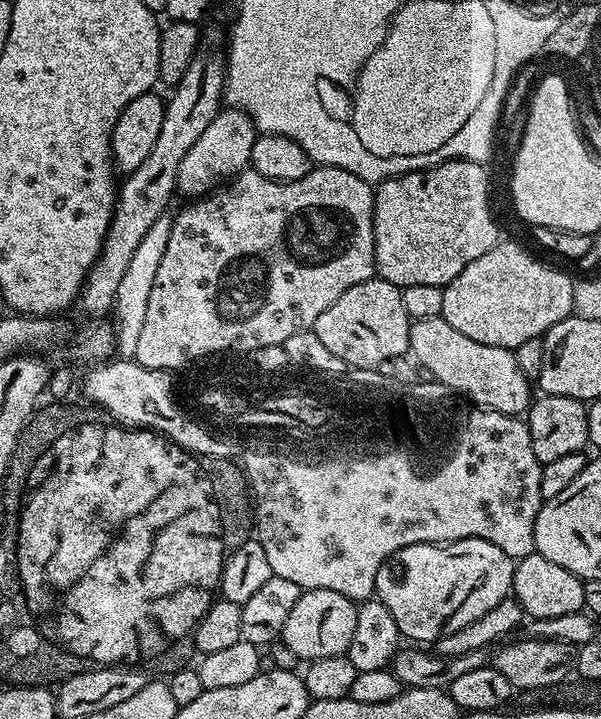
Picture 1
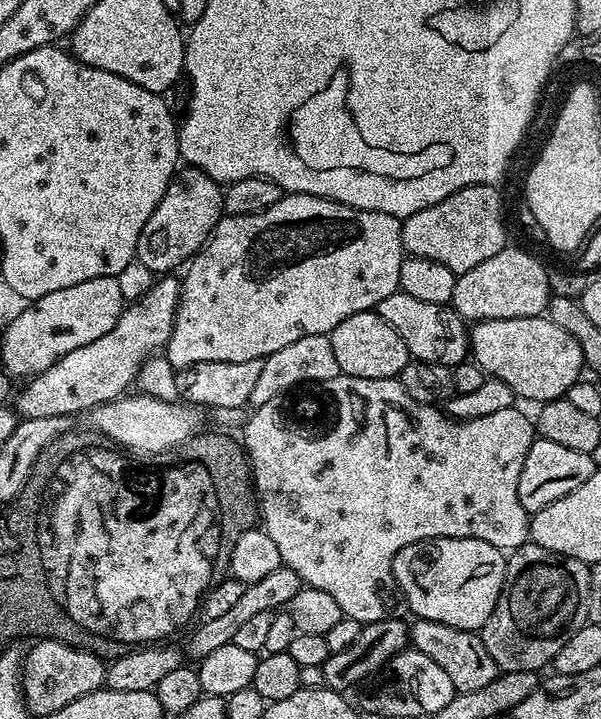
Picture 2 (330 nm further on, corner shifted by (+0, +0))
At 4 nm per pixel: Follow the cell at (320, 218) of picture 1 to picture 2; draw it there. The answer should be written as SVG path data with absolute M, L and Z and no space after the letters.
M293 192L281 195L280 200L274 202L274 206L261 212L242 214L241 216L225 214L214 226L204 247L191 260L187 261L186 271L183 273L185 276L182 276L180 286L178 310L174 318L172 333L168 339L166 359L176 370L194 366L198 362L247 362L250 359L264 359L265 356L274 354L274 350L282 350L282 346L290 346L290 342L298 342L298 338L328 336L334 330L334 326L338 326L338 322L346 322L346 318L350 318L350 314L373 311L378 306L378 302L382 302L382 298L390 298L390 294L398 291L400 287L398 274L402 270L402 262L405 258L406 253L402 246L401 217L391 216L385 212L358 210L346 206L342 202Z

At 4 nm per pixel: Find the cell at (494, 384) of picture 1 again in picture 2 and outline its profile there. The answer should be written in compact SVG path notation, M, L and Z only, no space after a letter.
M396 291L390 298L382 298L374 309L380 317L394 330L398 330L398 338L406 342L409 357L422 362L434 362L450 369L455 369L470 356L470 328L465 320L452 307L434 302L422 302L410 294Z

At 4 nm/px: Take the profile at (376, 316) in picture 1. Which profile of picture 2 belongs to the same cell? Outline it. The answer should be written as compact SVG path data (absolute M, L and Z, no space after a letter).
M375 310L350 314L346 322L338 322L338 326L334 326L328 341L330 346L334 346L334 358L338 358L341 373L354 378L391 380L399 377L410 359L406 342L398 338L398 330L394 330L394 326L390 326L390 322L386 322Z

